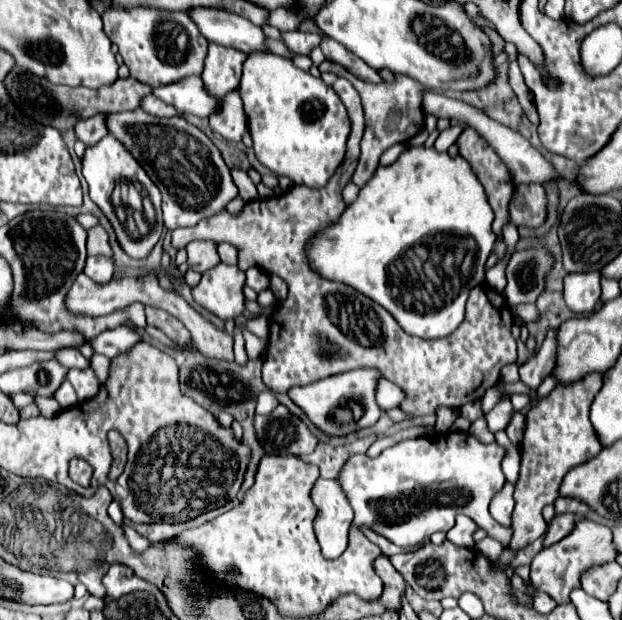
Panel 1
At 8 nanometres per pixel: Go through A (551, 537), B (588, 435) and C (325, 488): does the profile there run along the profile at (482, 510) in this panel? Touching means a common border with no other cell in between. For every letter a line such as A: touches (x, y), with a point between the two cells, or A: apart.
A: apart
B: touches (511, 536)
C: touches (347, 500)

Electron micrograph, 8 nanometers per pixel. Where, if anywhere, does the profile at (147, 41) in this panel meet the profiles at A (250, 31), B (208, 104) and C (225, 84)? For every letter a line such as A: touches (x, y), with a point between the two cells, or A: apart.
A: touches (198, 28)
B: touches (176, 80)
C: touches (204, 58)

